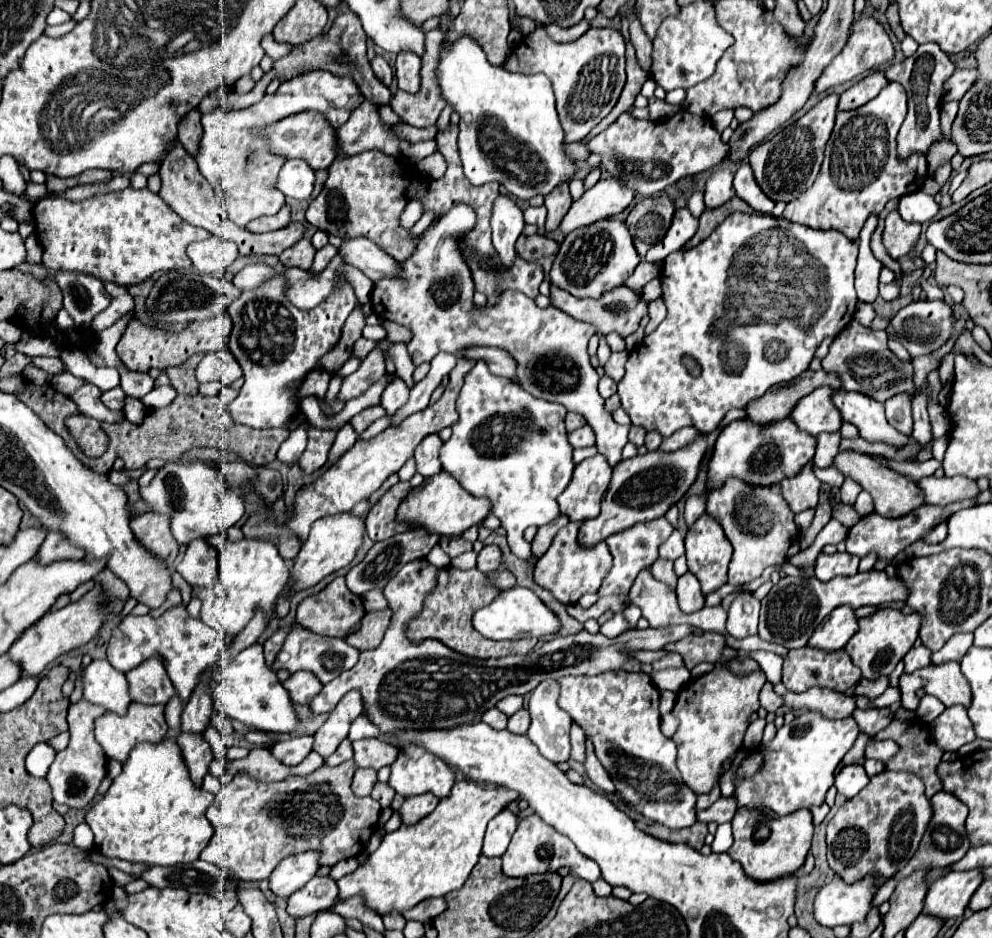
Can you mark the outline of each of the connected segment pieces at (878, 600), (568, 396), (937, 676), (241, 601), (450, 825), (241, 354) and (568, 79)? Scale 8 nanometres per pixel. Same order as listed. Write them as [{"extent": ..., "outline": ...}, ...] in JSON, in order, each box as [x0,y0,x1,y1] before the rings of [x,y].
[{"extent":[758,569,908,649],"outline":[[[874,569],[868,573],[856,573],[854,577],[836,577],[828,583],[820,583],[816,577],[782,577],[762,599],[758,635],[764,641],[778,643],[786,649],[798,649],[808,643],[814,629],[830,615],[830,611],[840,605],[850,605],[858,609],[862,605],[882,605],[906,599],[908,587],[904,587],[902,579],[888,577],[884,571]]]},{"extent":[372,205,628,467],"outline":[[[456,205],[428,227],[418,241],[414,253],[400,263],[396,279],[382,279],[372,289],[372,309],[378,317],[408,327],[414,337],[408,343],[408,353],[414,365],[432,361],[440,351],[458,355],[472,345],[488,345],[508,351],[518,367],[516,379],[534,397],[550,403],[560,403],[568,411],[582,413],[596,433],[600,455],[614,467],[622,461],[622,447],[628,443],[626,425],[618,425],[604,409],[604,399],[598,393],[598,375],[586,353],[596,327],[576,321],[560,309],[540,309],[520,291],[504,291],[496,307],[476,307],[472,297],[464,293],[466,261],[460,251],[462,237],[476,225],[476,213],[468,205]]]},{"extent":[900,661,972,711],"outline":[[[948,661],[942,665],[928,665],[910,675],[902,675],[900,691],[904,709],[916,711],[918,689],[924,689],[926,693],[938,697],[946,707],[962,705],[968,709],[968,703],[972,703],[972,691],[968,687],[968,681],[962,677],[960,665],[956,661]]]},{"extent":[202,537,288,635],"outline":[[[244,537],[240,541],[228,541],[224,550],[218,554],[218,583],[214,587],[216,601],[212,615],[204,617],[202,621],[206,621],[224,635],[236,635],[252,619],[256,607],[272,613],[272,607],[284,583],[288,581],[288,569],[276,545],[272,545],[270,541],[256,541]]]},{"extent":[338,781,520,915],"outline":[[[458,781],[452,787],[452,795],[448,799],[442,799],[438,803],[438,807],[426,815],[420,823],[408,827],[402,825],[398,831],[388,833],[382,837],[380,847],[370,855],[370,859],[360,865],[354,873],[342,877],[338,881],[338,899],[348,899],[352,895],[362,893],[366,899],[366,905],[376,909],[380,915],[396,909],[396,911],[404,911],[404,909],[412,909],[414,905],[418,905],[424,899],[430,897],[444,897],[450,891],[460,889],[472,867],[476,865],[478,857],[480,857],[480,849],[482,849],[482,839],[486,833],[486,825],[492,817],[496,817],[502,809],[506,809],[512,801],[518,801],[520,795],[516,795],[514,791],[508,791],[504,787],[484,787],[478,785],[474,781]]]},{"extent":[226,277,358,429],"outline":[[[284,277],[270,279],[252,291],[242,291],[226,311],[232,319],[230,351],[244,371],[244,385],[238,397],[228,403],[228,415],[234,423],[254,429],[284,427],[296,415],[296,391],[288,387],[304,379],[316,367],[318,359],[338,343],[342,325],[358,303],[352,285],[344,283],[312,311],[300,311],[288,301],[282,289]]]},{"extent":[504,27,624,143],"outline":[[[544,27],[524,37],[510,53],[504,69],[512,73],[544,73],[554,87],[556,109],[566,133],[566,143],[582,141],[616,105],[624,81],[624,37],[616,29],[594,29],[590,27],[580,39],[572,43],[552,41]]]}]

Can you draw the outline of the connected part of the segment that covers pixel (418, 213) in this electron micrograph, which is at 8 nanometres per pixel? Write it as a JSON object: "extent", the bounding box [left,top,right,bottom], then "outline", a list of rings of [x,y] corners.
{"extent":[400,199,424,229],"outline":[[[420,199],[408,201],[408,207],[406,207],[406,209],[402,211],[402,215],[400,215],[400,227],[402,227],[402,229],[410,229],[410,227],[422,217],[422,213],[424,213],[424,207],[422,207]]]}

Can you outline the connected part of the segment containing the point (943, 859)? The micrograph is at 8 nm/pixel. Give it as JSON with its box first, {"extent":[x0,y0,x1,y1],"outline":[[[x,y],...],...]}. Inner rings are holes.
{"extent":[872,791,970,907],"outline":[[[946,791],[936,793],[930,801],[932,801],[932,807],[934,807],[934,817],[932,817],[932,821],[930,821],[930,825],[928,825],[928,831],[924,833],[924,839],[922,839],[922,843],[920,843],[920,849],[916,851],[916,855],[910,859],[910,863],[908,863],[894,879],[888,879],[888,881],[878,889],[878,893],[872,897],[872,907],[878,907],[878,905],[882,905],[884,901],[888,901],[888,897],[892,895],[896,883],[898,883],[902,877],[906,877],[906,875],[910,875],[910,873],[914,873],[914,871],[918,871],[918,869],[926,869],[926,867],[944,869],[944,867],[948,867],[948,865],[954,865],[954,863],[960,861],[960,859],[966,855],[966,851],[970,849],[968,835],[966,835],[966,829],[964,829],[964,821],[966,821],[966,815],[968,815],[968,807],[966,807],[958,797],[954,797],[954,795],[946,793]]]}

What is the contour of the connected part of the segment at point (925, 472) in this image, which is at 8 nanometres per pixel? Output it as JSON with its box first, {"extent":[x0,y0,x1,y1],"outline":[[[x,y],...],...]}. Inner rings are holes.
{"extent":[887,458,942,482],"outline":[[[887,458],[888,467],[903,475],[909,476],[912,480],[918,482],[921,478],[931,476],[942,467],[942,463],[932,458],[925,462],[897,462]]]}

